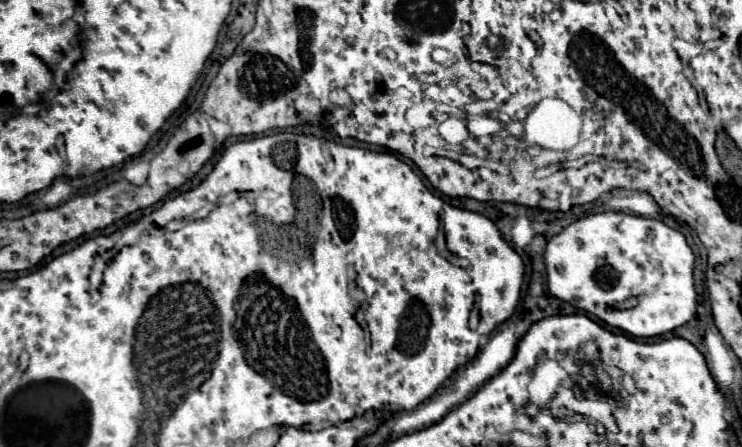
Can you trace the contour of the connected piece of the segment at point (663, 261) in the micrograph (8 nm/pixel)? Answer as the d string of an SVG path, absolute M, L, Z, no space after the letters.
M598 213L582 217L548 241L544 263L548 273L548 291L554 297L596 315L604 323L622 329L632 337L650 339L664 335L686 325L696 313L696 289L692 277L694 253L680 231L670 229L658 219L626 213Z

